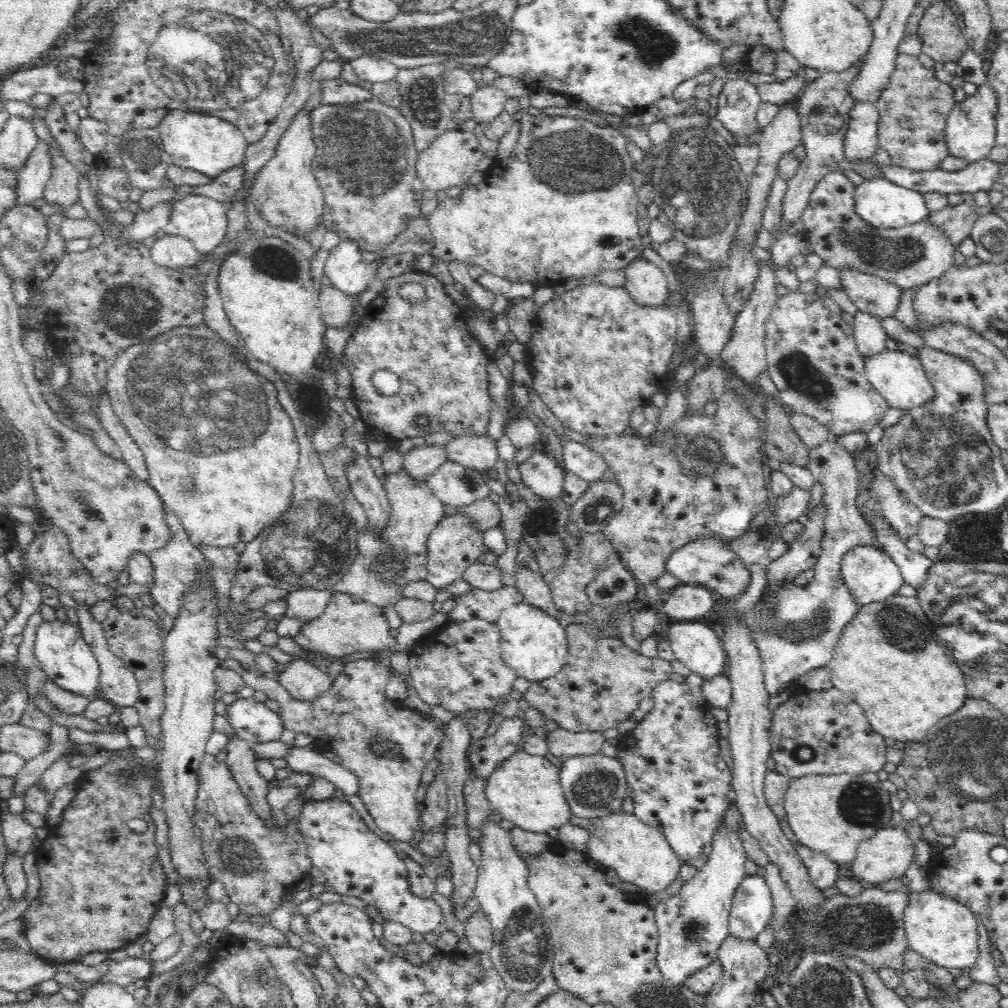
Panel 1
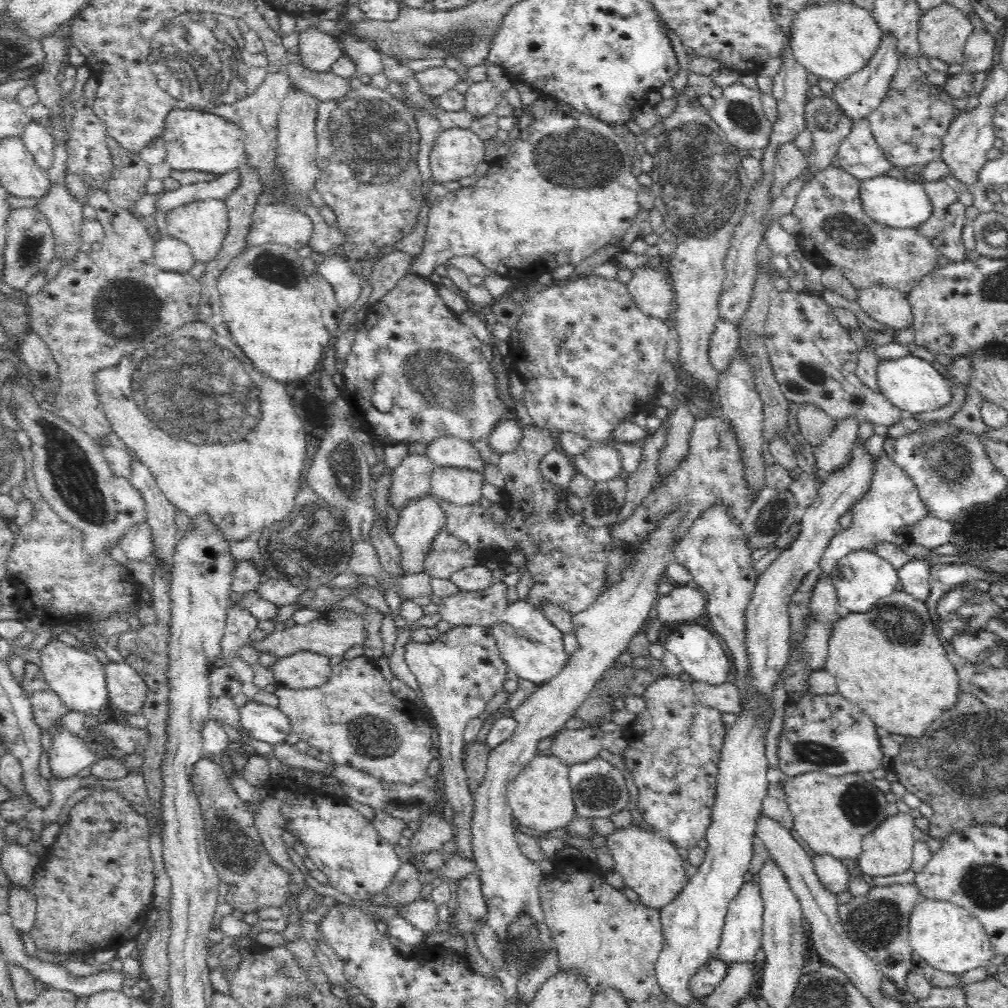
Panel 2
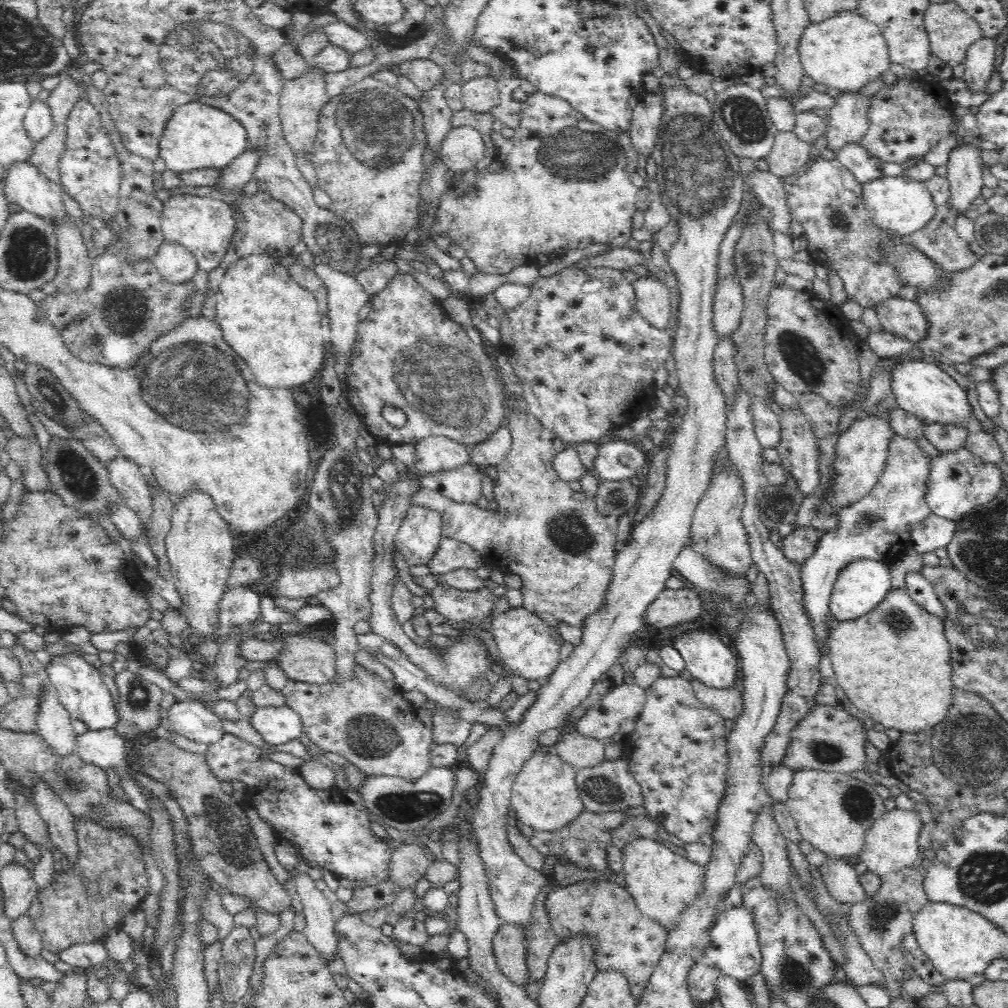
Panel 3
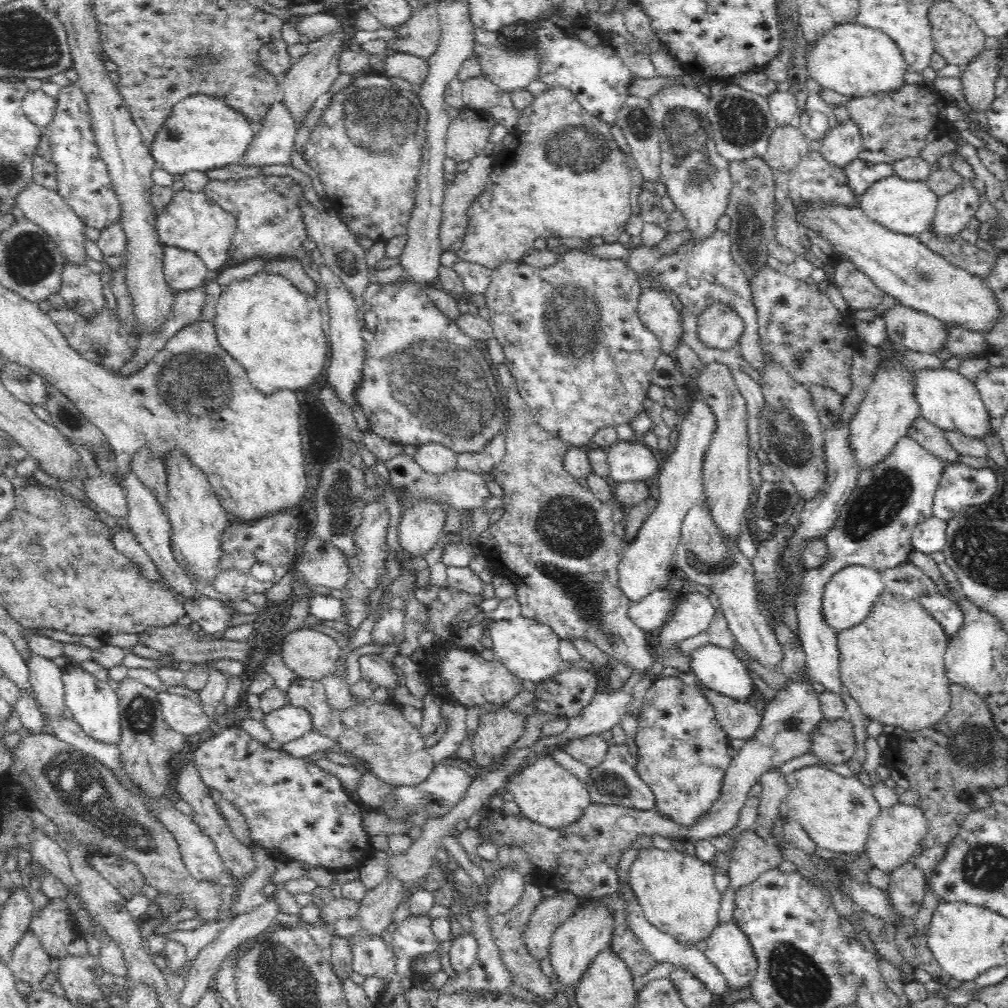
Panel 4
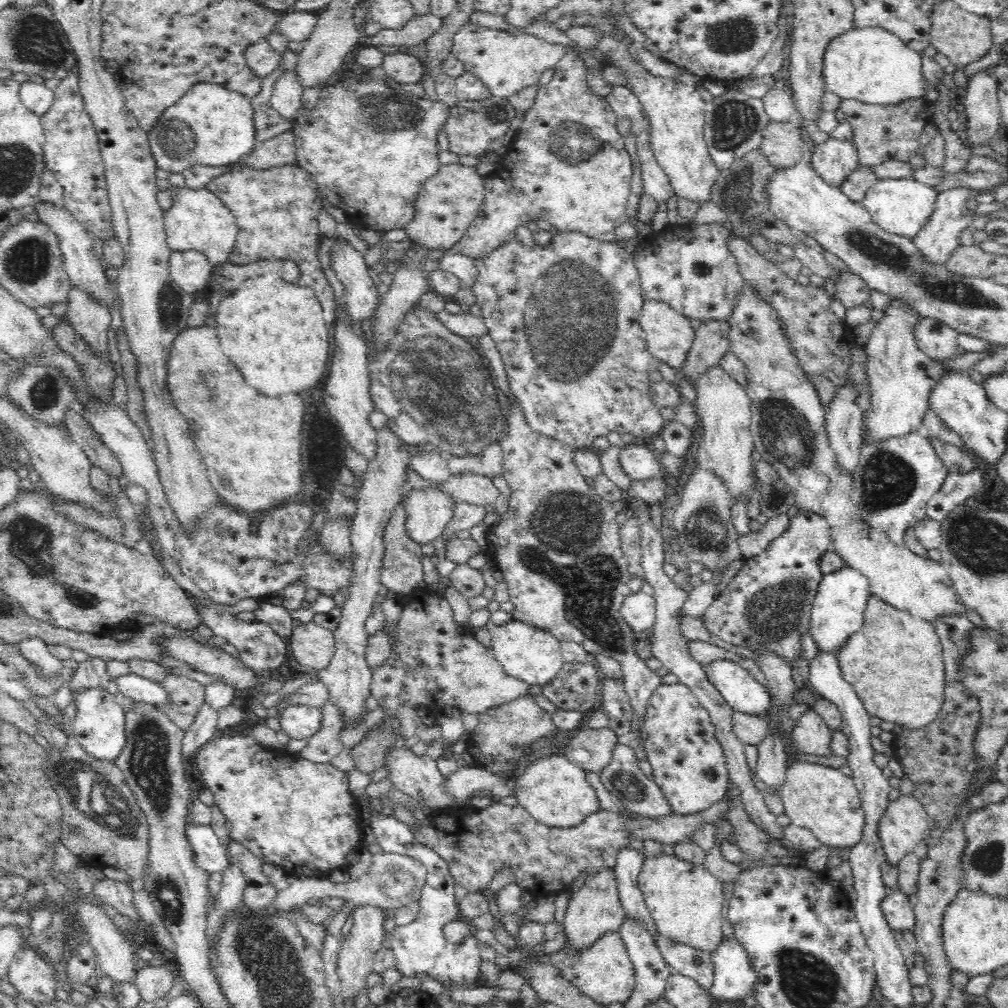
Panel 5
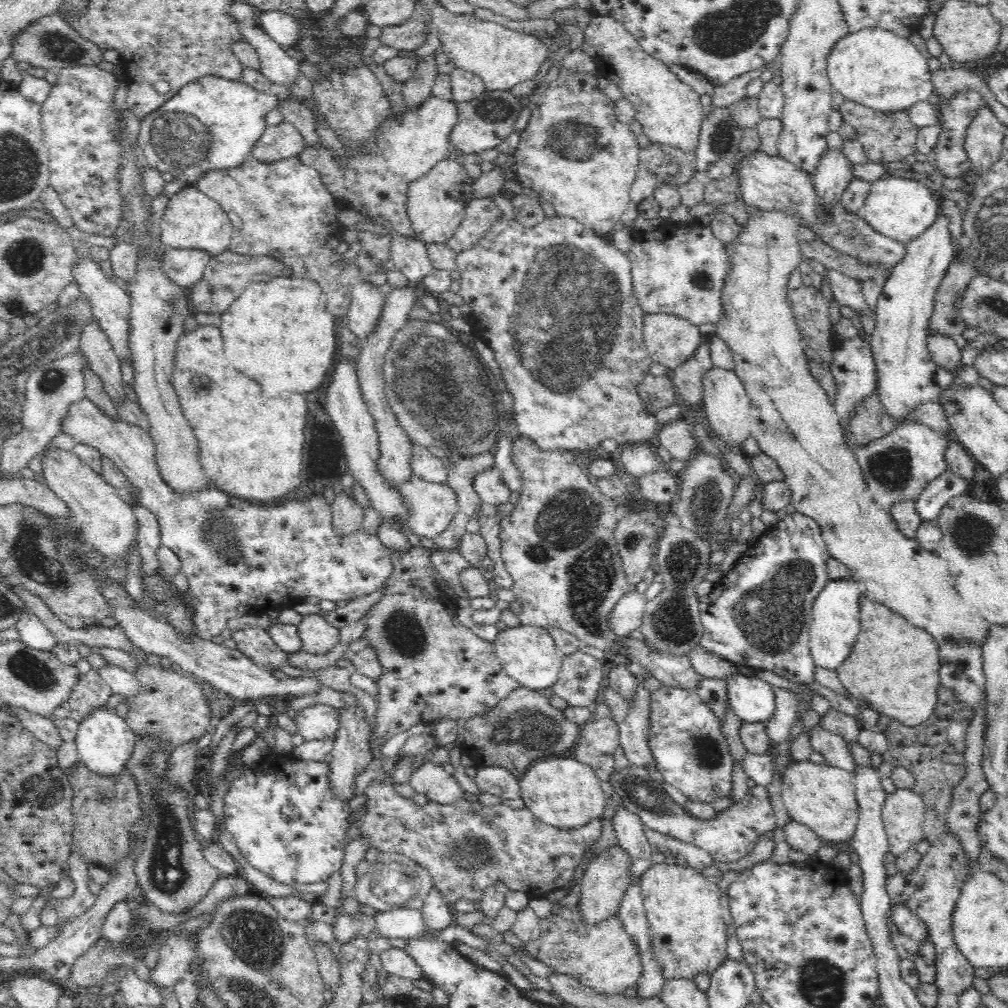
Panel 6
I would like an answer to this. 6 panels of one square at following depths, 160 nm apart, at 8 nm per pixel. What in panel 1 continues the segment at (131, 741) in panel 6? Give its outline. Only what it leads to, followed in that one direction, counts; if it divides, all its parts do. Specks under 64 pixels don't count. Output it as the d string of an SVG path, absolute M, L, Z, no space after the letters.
M57 617L54 620L44 619L35 632L34 652L48 678L57 686L88 699L96 698L96 691L99 690L100 666L78 624L74 625L68 618L65 621Z

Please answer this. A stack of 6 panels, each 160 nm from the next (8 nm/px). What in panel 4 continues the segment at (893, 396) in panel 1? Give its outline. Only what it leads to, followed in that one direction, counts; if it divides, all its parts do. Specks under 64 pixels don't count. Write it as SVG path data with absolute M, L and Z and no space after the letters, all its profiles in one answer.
M944 367L916 370L912 374L912 385L920 407L920 416L943 431L960 431L966 436L982 439L994 427L975 383L957 370Z

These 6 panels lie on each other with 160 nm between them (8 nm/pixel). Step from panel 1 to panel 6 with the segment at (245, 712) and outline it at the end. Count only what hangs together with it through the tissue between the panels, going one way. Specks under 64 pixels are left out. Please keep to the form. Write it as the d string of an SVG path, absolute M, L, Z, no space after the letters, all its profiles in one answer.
M326 704L302 708L292 719L306 742L334 737L340 727L339 712Z

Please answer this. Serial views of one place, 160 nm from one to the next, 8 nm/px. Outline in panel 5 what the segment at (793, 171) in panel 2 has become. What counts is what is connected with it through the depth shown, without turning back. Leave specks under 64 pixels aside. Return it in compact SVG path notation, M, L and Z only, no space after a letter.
M796 120L774 122L764 129L761 151L775 169L789 169L801 161L806 149Z

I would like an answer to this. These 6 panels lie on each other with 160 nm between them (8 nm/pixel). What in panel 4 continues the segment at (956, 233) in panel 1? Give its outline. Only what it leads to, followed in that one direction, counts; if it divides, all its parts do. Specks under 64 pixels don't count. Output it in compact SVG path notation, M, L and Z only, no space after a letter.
M934 228L924 230L924 233L917 237L935 254L940 254L947 262L968 271L971 275L986 276L995 266L995 256L987 254L984 250L978 250L962 237L942 237L934 233Z

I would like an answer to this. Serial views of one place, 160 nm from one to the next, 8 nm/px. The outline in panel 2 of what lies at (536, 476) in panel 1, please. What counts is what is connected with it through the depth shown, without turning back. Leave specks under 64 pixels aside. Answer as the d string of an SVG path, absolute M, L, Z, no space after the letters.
M559 449L544 454L538 467L544 481L558 487L567 487L572 477L577 474L573 462L571 462L571 456Z

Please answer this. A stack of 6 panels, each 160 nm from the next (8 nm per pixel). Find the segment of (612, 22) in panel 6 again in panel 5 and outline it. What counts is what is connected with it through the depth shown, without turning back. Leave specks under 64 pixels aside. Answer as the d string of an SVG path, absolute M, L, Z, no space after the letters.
M603 20L592 23L603 32L603 39L596 47L608 58L612 58L614 66L626 72L629 89L640 99L651 124L649 141L655 152L655 159L668 175L675 196L694 201L700 208L704 204L710 204L712 188L722 171L714 164L709 153L705 139L705 101L698 87L648 73L642 65L638 65L638 61L628 55L626 45L612 37L610 23L604 23Z

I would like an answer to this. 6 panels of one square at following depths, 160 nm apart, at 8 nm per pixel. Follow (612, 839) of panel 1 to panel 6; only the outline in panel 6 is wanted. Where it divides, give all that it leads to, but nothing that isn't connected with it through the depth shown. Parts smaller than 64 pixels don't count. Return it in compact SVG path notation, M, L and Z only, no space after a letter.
M665 861L653 864L640 877L639 885L643 896L646 916L649 922L649 935L652 938L652 949L660 963L665 979L688 978L695 980L698 972L712 974L726 958L729 934L726 933L726 922L723 917L723 906L720 902L718 883L708 880L700 871L690 866L667 864Z

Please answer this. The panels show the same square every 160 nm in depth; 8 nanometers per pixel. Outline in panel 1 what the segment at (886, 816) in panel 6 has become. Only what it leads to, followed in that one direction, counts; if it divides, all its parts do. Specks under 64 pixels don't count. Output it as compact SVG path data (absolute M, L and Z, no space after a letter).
M903 826L884 827L859 844L856 858L850 864L853 872L852 878L864 883L866 887L900 880L912 860L914 860L912 841Z

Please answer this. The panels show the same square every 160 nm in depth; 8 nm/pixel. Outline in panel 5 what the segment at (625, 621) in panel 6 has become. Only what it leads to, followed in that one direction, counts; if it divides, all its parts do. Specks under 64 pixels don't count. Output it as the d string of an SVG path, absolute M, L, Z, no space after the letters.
M643 591L630 593L622 603L621 613L624 620L634 631L652 630L655 623L655 595L645 594Z

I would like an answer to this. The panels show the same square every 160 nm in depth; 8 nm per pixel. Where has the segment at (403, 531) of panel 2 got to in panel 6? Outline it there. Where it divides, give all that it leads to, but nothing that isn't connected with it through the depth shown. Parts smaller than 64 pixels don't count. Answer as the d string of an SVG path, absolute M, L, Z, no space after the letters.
M412 475L408 481L399 486L399 491L404 509L408 510L406 528L420 538L436 538L447 529L456 514L458 499L452 487L447 484L426 482Z

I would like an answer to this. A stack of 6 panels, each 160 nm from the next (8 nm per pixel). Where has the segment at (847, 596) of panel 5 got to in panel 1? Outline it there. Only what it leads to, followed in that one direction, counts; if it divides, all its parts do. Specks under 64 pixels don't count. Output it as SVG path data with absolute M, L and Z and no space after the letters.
M865 544L856 545L846 552L841 562L841 573L845 578L846 586L860 607L870 602L880 602L892 595L898 595L900 586L905 583L899 566L888 553L877 546L866 546Z

